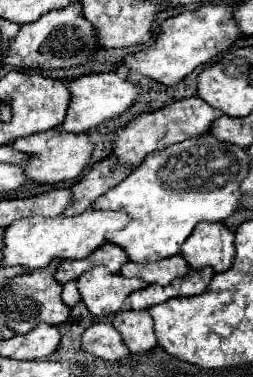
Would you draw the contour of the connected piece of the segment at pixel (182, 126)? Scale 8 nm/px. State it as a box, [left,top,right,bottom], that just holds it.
[112,96,222,168]

